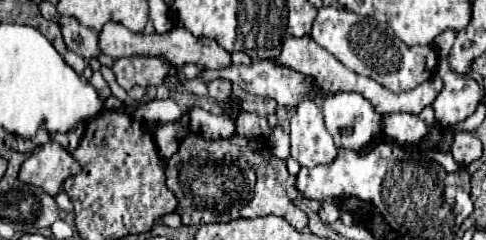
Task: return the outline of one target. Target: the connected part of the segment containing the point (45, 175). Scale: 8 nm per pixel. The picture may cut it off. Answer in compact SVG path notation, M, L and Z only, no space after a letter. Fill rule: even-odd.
M49 141L25 159L19 171L19 181L37 185L49 195L57 195L63 181L77 173L81 173L81 165L71 157L71 153L55 141Z

